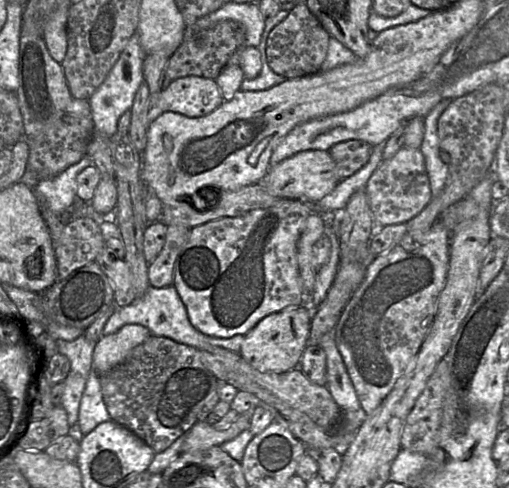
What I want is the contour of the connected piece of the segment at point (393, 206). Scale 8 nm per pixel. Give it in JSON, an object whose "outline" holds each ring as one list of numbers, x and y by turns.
{"outline":[[402,146,390,159,383,160,364,187,376,226,407,223,433,199,425,160,419,148]]}

